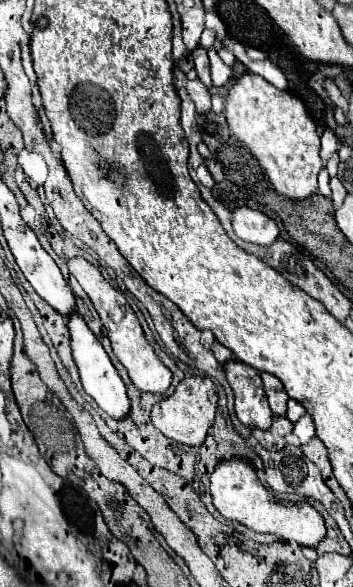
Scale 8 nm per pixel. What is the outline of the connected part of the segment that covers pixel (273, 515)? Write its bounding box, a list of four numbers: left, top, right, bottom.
[211,459,325,547]

